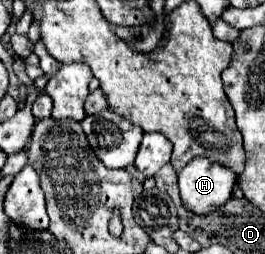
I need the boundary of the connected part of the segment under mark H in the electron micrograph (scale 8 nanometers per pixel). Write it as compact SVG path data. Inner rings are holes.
M207 157L191 159L179 173L179 191L183 205L193 213L209 213L231 197L235 171Z

